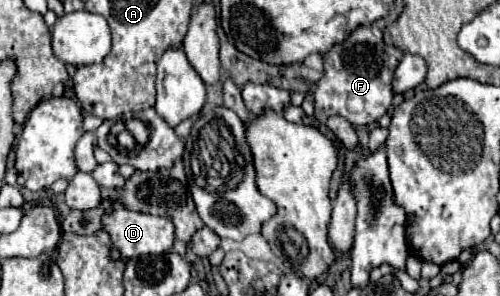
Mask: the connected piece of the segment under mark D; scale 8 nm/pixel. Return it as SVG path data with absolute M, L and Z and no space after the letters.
M103 199L101 207L105 209L105 215L101 219L103 231L111 237L113 247L119 249L123 259L131 259L131 257L139 257L139 255L163 255L163 253L171 251L173 241L175 241L175 227L167 217L131 211L123 203L117 203L111 199Z

